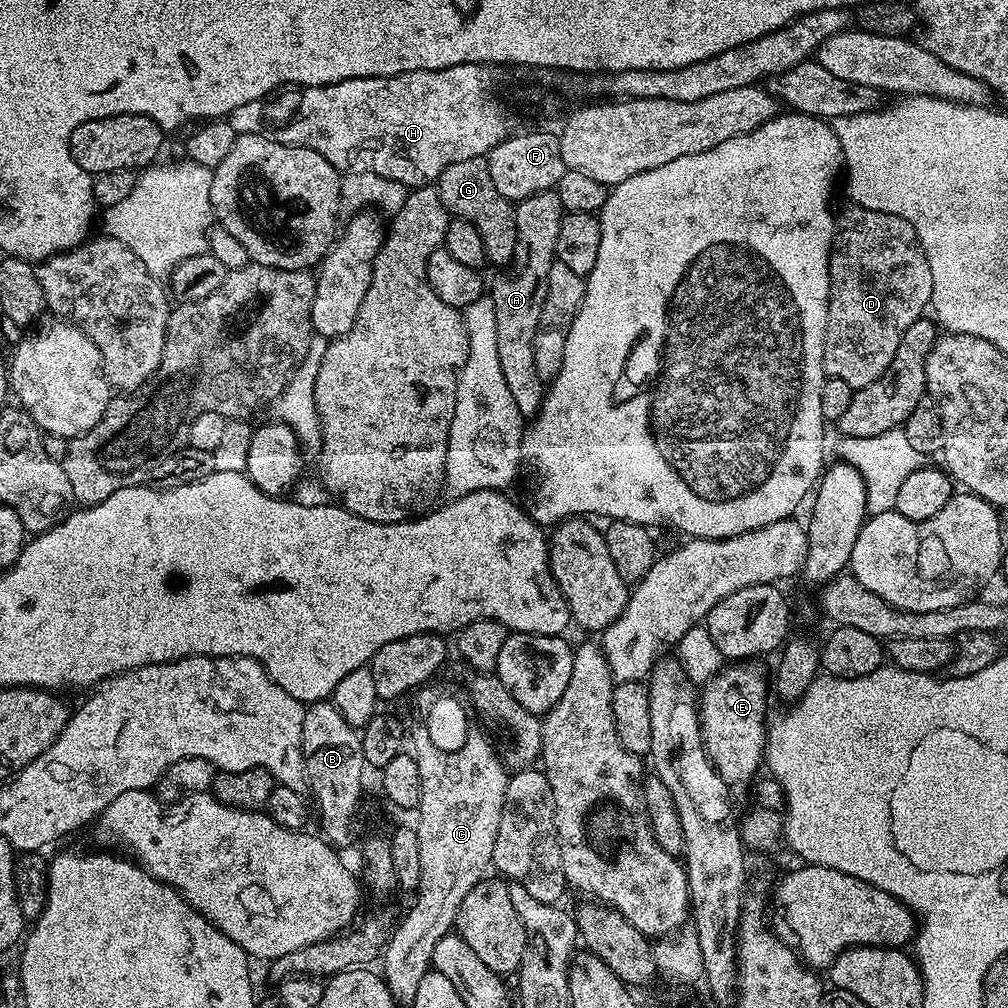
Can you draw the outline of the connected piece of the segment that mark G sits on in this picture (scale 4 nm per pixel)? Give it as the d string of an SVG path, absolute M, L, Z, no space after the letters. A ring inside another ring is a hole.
M485 157L466 158L464 162L454 162L446 166L438 181L438 191L448 213L461 220L469 220L478 230L478 234L482 234L489 265L507 266L512 263L516 245L514 204L498 194L498 189L490 178L490 166Z

